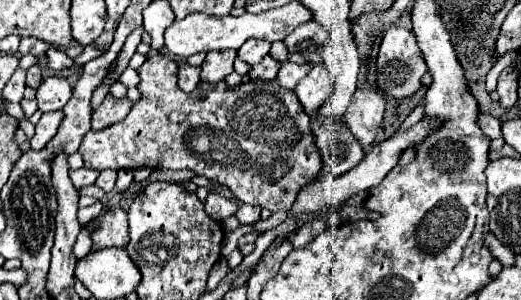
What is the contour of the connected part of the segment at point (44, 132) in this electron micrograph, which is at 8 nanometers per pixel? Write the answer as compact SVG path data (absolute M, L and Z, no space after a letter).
M52 111L52 113L46 113L46 115L40 117L40 121L36 123L36 133L30 139L30 147L34 151L44 149L44 145L56 135L56 131L58 131L58 127L62 123L62 117L64 117L62 111Z

